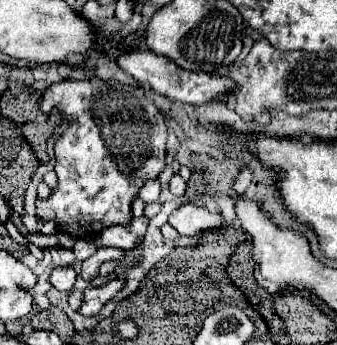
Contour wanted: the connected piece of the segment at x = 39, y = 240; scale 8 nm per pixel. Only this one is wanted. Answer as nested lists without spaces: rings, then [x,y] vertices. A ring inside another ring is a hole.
[[[35,232],[35,234],[29,236],[29,240],[31,240],[35,246],[41,246],[41,248],[59,248],[59,246],[61,246],[61,244],[57,242],[57,236],[55,236],[55,234],[53,234],[53,236],[45,236],[45,234]]]

